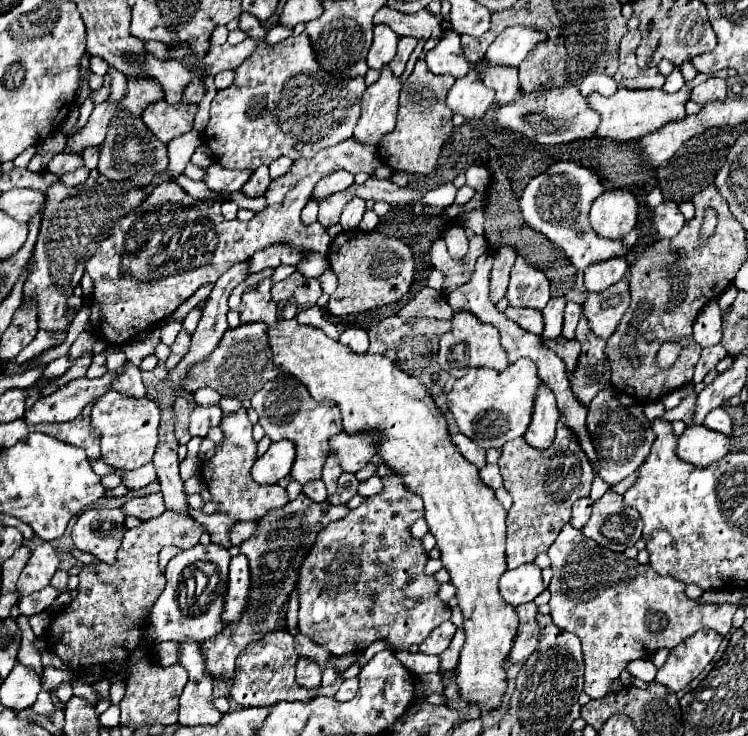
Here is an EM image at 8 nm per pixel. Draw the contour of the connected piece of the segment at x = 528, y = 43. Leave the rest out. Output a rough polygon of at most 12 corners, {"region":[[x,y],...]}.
{"region":[[512,26],[498,34],[484,60],[518,66],[546,40],[532,26]]}

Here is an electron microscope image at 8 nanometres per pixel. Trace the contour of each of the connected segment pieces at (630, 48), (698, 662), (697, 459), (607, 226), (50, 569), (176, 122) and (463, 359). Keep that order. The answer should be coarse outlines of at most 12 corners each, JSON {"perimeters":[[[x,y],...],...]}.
{"perimeters":[[[638,30],[620,42],[618,88],[662,88],[658,68],[638,68],[634,54]],[[698,630],[670,650],[656,682],[686,688],[714,658],[722,636]],[[688,426],[676,454],[708,466],[730,452],[728,436]],[[606,190],[590,222],[604,238],[624,238],[638,222],[630,190]],[[48,542],[32,550],[18,578],[18,592],[46,588],[60,564]],[[166,104],[142,112],[146,126],[170,142],[192,130],[196,104]],[[458,310],[440,338],[438,364],[452,378],[470,368],[502,372],[500,334]]]}

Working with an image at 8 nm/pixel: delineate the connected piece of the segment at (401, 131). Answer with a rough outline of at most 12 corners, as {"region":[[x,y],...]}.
{"region":[[424,60],[400,92],[378,146],[396,172],[430,174],[452,134],[454,76]]}

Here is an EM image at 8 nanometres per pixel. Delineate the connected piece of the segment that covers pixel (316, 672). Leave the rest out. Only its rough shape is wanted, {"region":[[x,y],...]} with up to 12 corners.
{"region":[[298,658],[296,682],[320,688],[320,668],[308,658]]}

